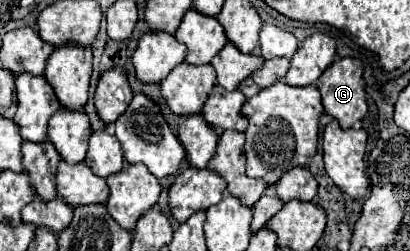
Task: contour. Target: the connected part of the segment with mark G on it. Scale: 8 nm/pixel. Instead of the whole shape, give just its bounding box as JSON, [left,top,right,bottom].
[318,57,368,129]

